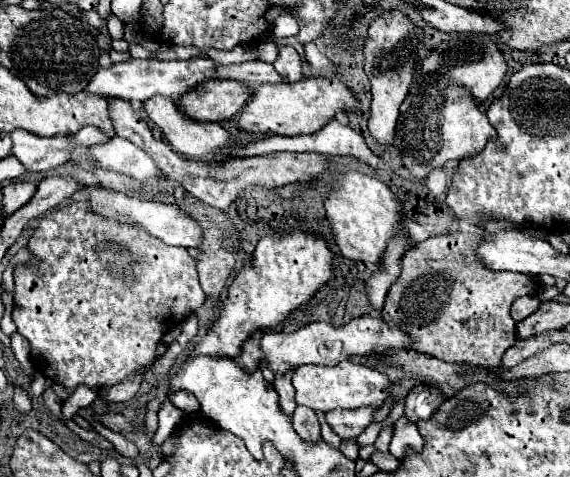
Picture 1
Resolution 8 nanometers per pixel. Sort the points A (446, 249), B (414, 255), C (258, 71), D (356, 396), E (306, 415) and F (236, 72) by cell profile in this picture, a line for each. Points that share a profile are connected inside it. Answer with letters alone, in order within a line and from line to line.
A B
C F
D
E

